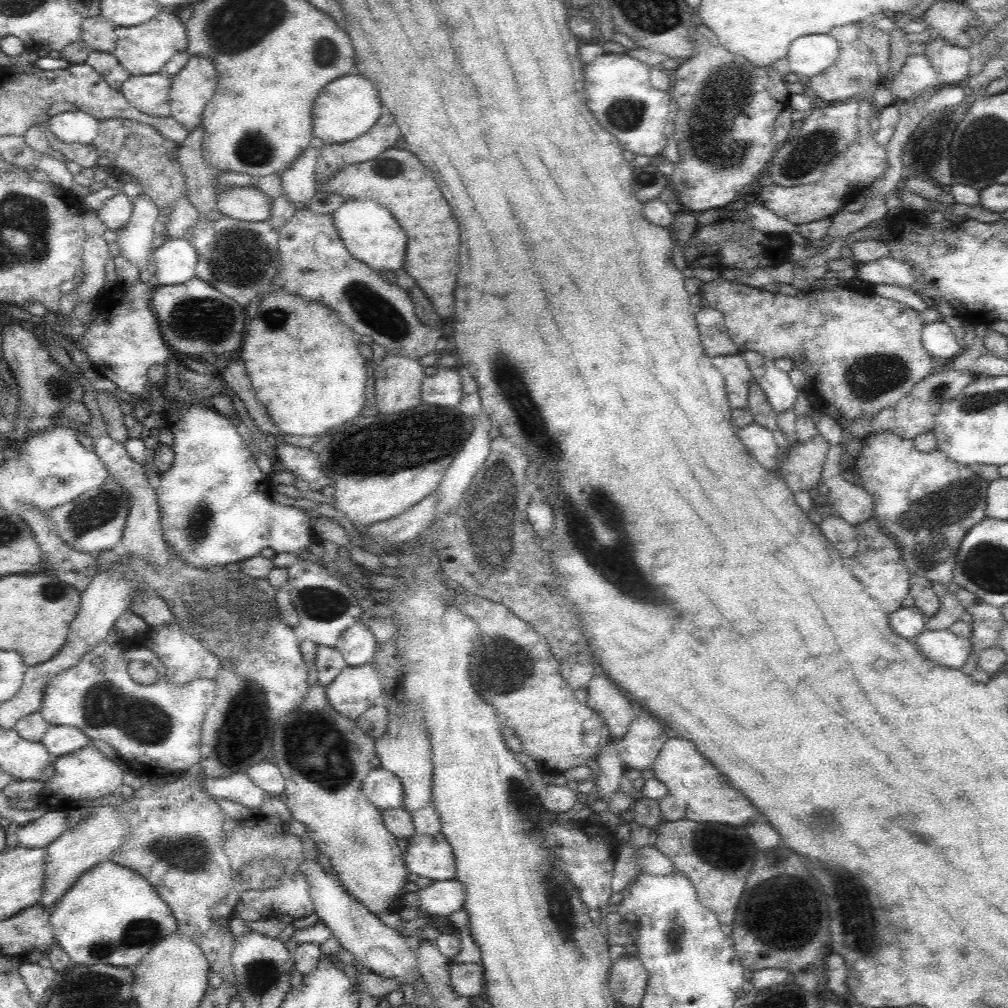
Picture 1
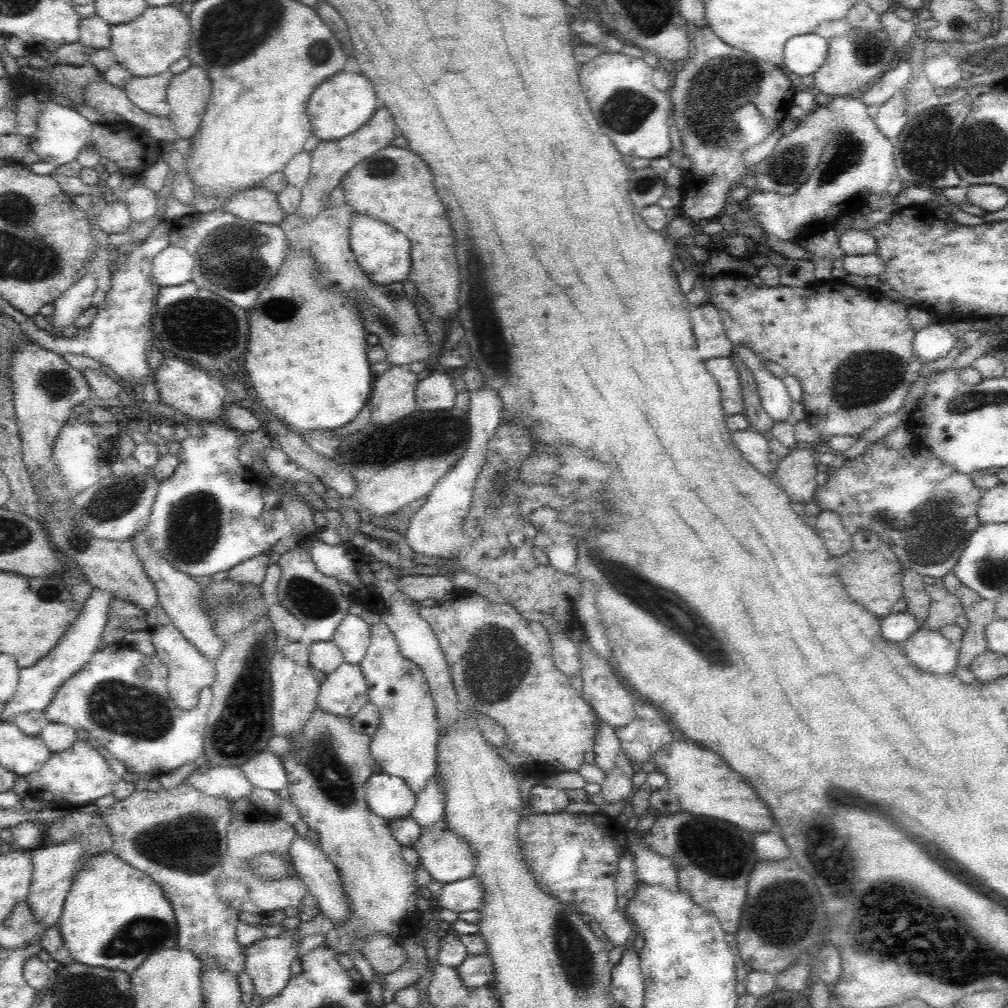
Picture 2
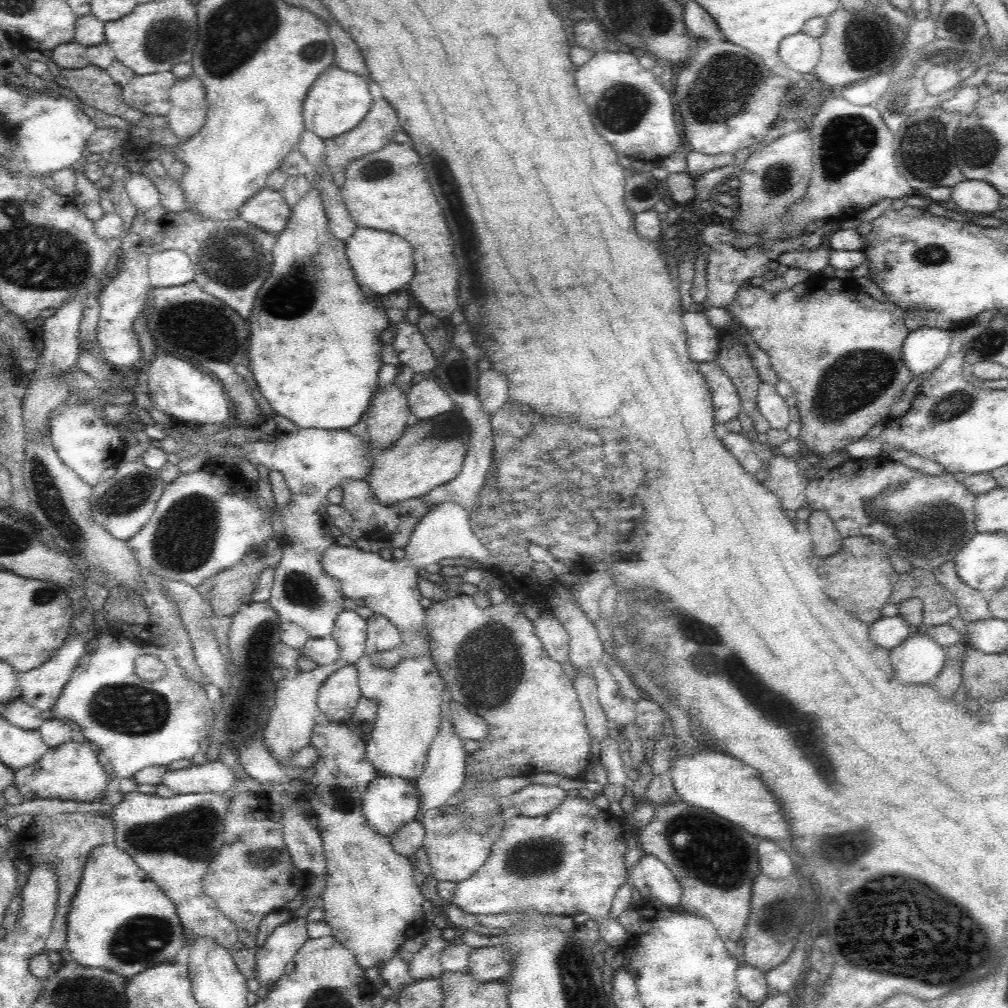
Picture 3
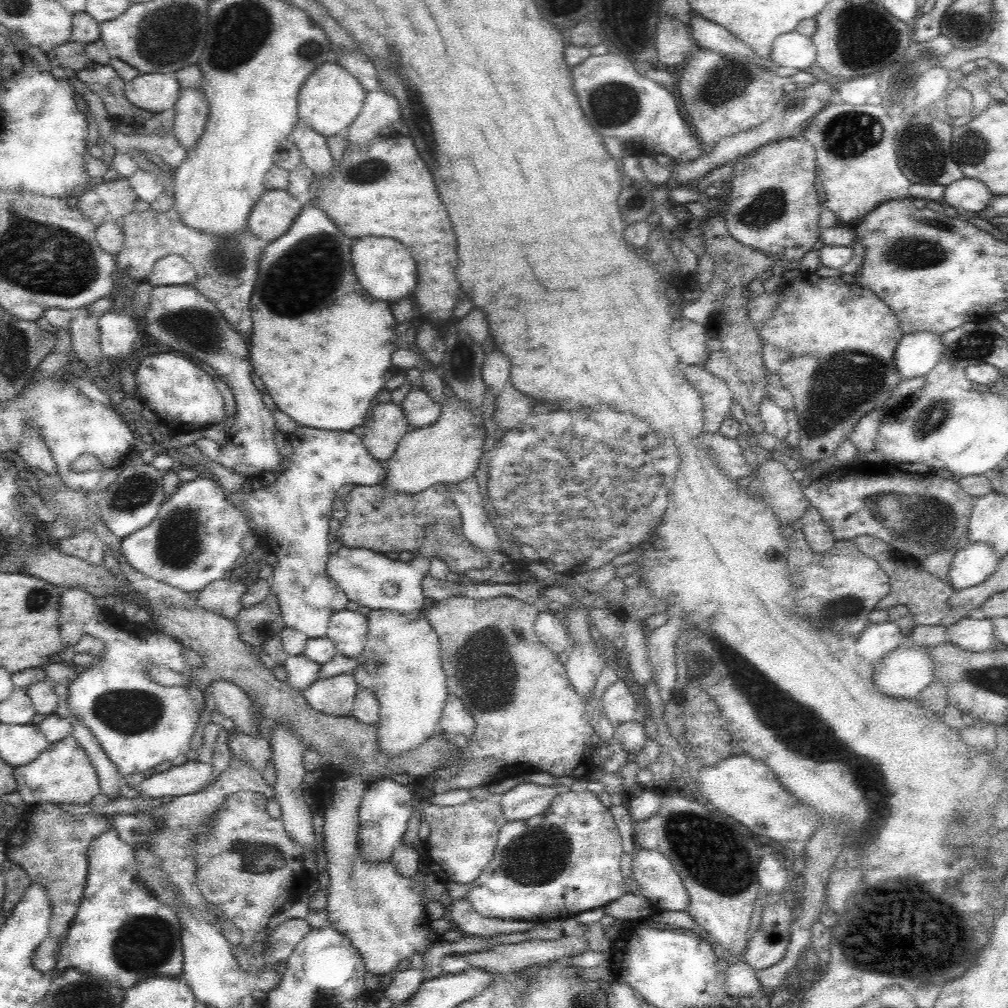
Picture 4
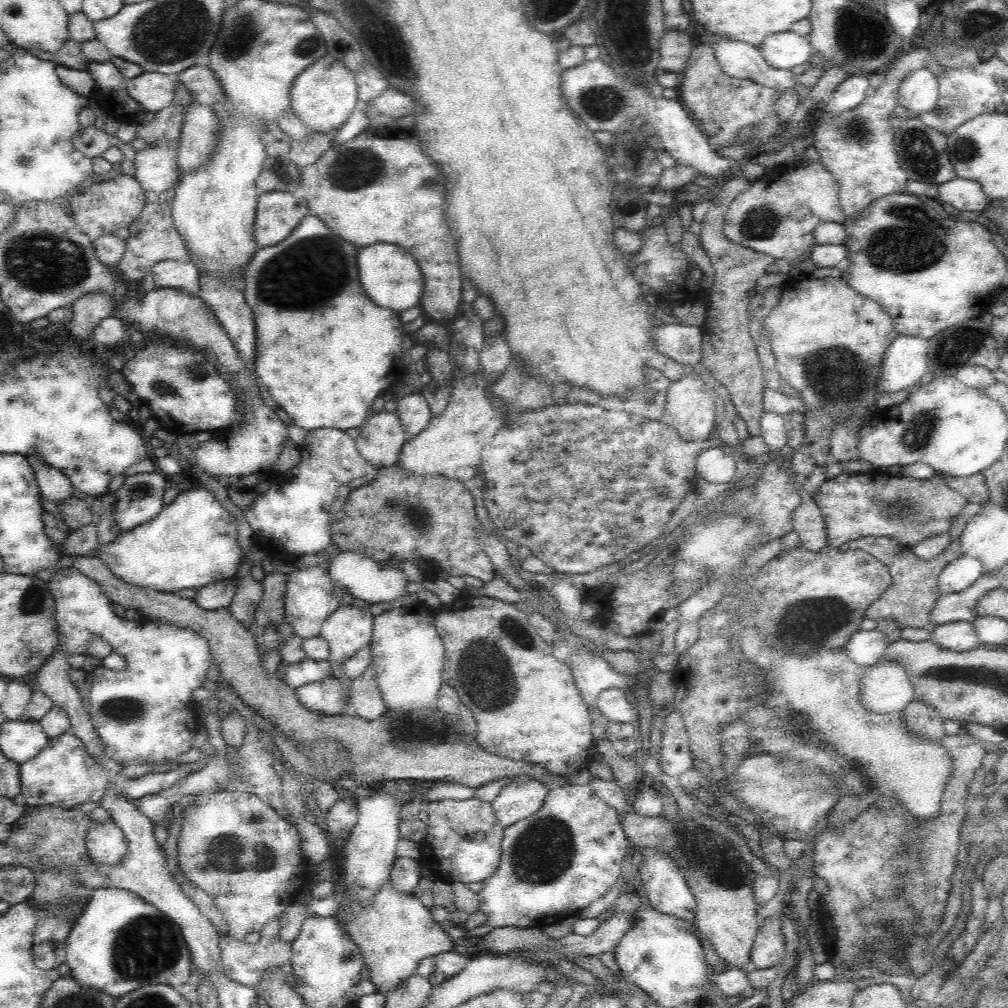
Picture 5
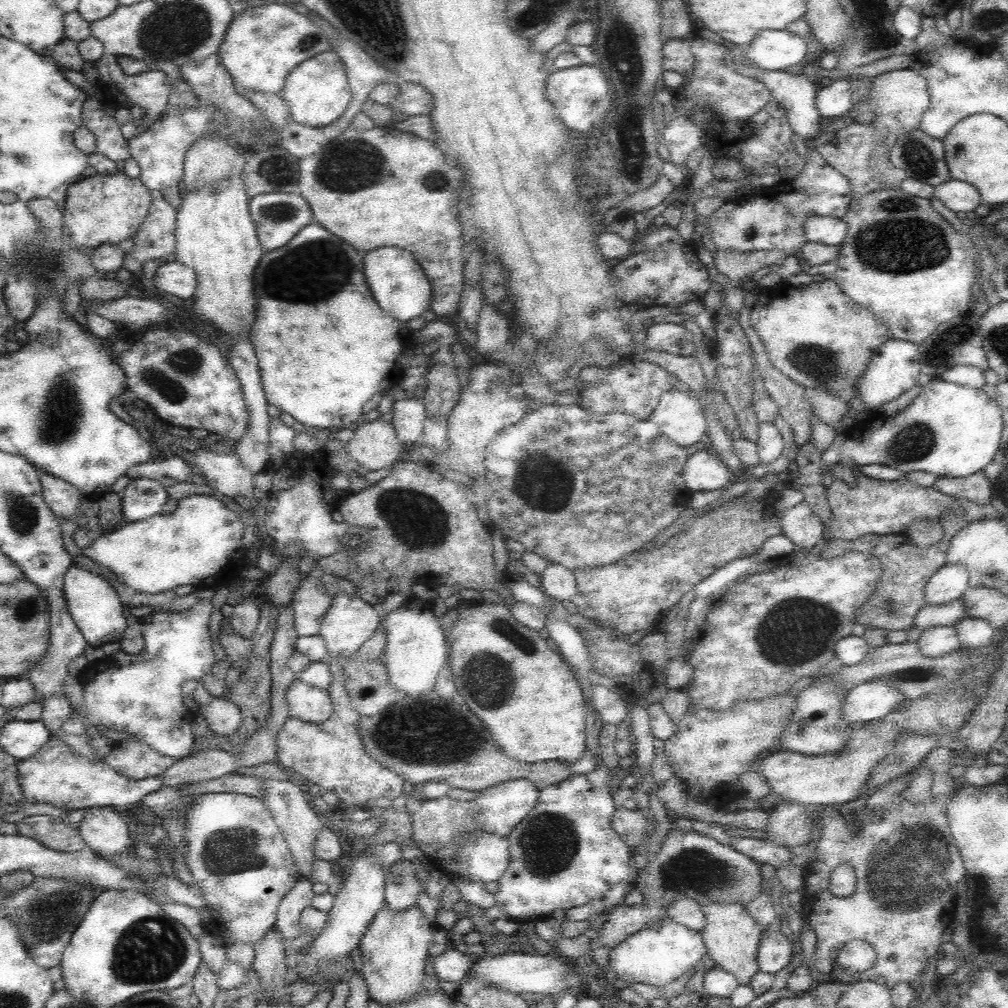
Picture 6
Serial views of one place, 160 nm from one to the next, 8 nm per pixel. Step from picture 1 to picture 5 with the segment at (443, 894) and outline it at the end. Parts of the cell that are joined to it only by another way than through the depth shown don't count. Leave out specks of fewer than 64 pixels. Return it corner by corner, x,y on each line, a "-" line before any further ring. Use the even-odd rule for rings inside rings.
568,782
566,786
558,787
549,790
543,808
539,812
528,818
519,820
516,824
510,824
503,830
503,838
501,842
501,856
500,864
496,868
496,872
492,872
492,876
488,876
484,882
480,892
478,892
478,908
480,911
486,913
486,922
488,926
493,928
504,926
516,926
520,928
534,928
539,929
547,926
562,923
563,919
575,916
580,910
586,908
590,902
594,902
597,898
604,896
612,888
612,885
620,878
620,867
622,865
622,858
626,854
626,850
633,848
623,831
623,826
618,820
619,812
614,808
610,808
603,800
596,796
590,785
574,785

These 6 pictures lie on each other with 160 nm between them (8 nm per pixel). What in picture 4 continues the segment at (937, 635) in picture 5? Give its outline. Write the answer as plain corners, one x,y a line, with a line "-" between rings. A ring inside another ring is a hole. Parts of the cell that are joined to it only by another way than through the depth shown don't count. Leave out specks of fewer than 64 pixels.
970,616
958,617
956,623
947,628
947,633
950,642
970,652
982,652
999,647
994,625
990,619
974,619

